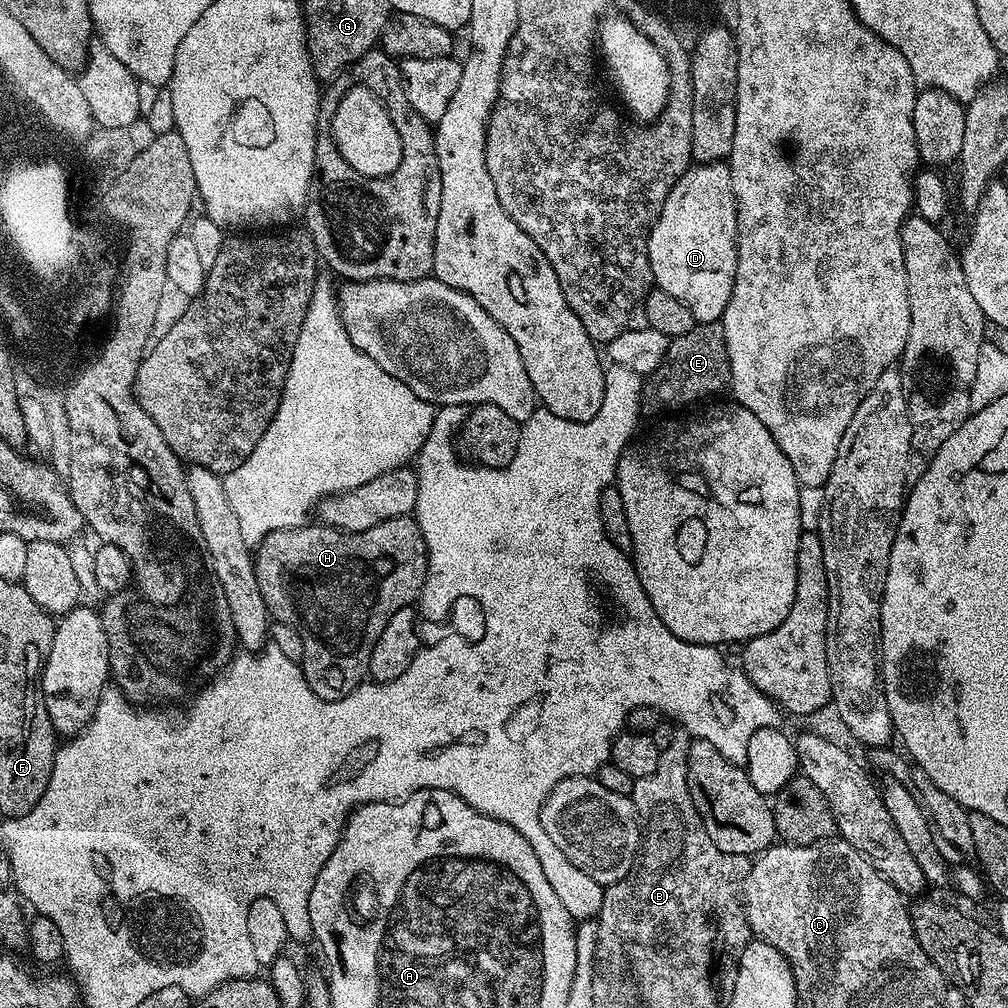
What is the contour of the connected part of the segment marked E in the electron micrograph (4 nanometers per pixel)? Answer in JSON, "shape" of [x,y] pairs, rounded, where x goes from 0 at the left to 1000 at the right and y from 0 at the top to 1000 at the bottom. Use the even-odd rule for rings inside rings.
{"shape":[[[717,320],[689,321],[681,331],[666,334],[661,355],[641,374],[639,393],[647,396],[655,405],[664,405],[671,409],[674,405],[683,405],[709,389],[723,384],[724,363],[720,347],[720,331]]]}

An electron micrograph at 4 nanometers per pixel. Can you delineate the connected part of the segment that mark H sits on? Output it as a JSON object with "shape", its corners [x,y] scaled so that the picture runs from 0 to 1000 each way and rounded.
{"shape":[[[409,512],[383,514],[383,518],[375,518],[375,522],[367,522],[367,526],[359,526],[358,528],[339,528],[336,524],[326,524],[316,518],[307,518],[301,524],[276,526],[265,532],[256,541],[252,548],[252,555],[256,585],[260,585],[260,593],[266,602],[266,610],[273,618],[292,621],[292,625],[296,625],[302,642],[300,656],[302,672],[308,685],[312,685],[312,688],[317,694],[338,694],[357,679],[362,678],[365,671],[367,649],[371,649],[371,637],[375,637],[375,633],[379,633],[379,625],[383,625],[383,617],[387,617],[387,613],[391,613],[391,609],[395,609],[395,605],[408,603],[416,596],[417,586],[425,572],[425,543],[419,534],[419,526]]]}

